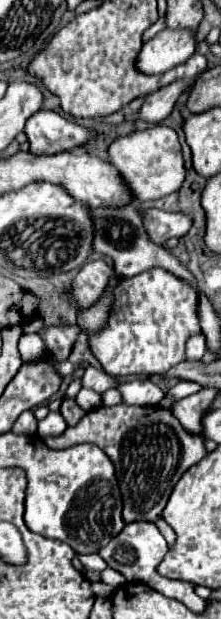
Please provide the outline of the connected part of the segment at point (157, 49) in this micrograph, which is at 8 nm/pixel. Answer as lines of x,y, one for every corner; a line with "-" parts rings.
161,30
143,44
137,56
137,70
145,76
163,74
189,60
195,52
195,36
189,30

